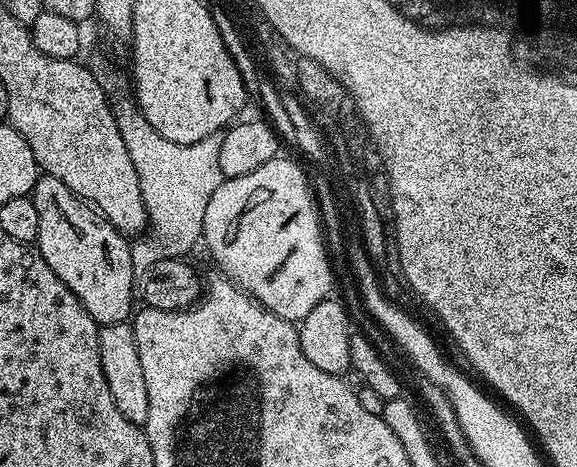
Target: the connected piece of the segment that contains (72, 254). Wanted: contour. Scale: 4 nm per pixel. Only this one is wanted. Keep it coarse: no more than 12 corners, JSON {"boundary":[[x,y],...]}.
{"boundary":[[43,174],[37,247],[96,324],[132,319],[128,237]]}

